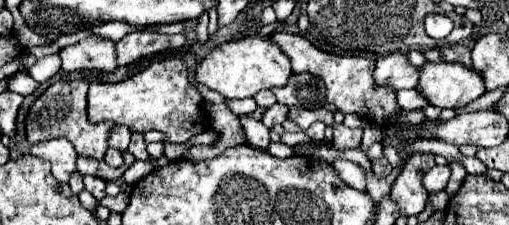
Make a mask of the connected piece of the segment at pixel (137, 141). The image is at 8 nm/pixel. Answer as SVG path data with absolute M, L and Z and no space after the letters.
M134 132L134 136L132 136L132 142L130 142L130 146L128 146L128 152L130 152L136 160L148 160L148 158L150 158L150 154L146 152L146 142L144 142L142 134L138 134L138 132Z

